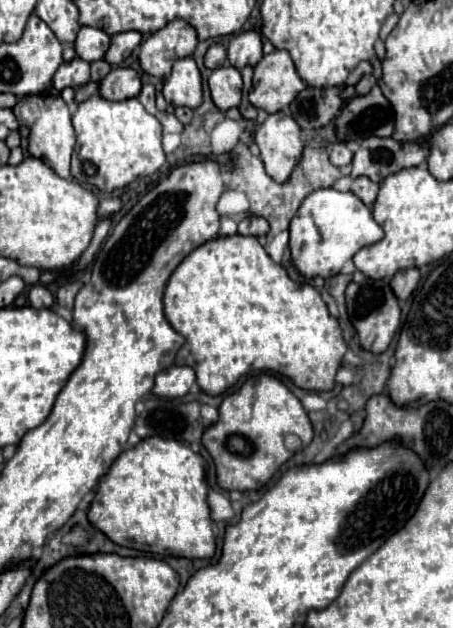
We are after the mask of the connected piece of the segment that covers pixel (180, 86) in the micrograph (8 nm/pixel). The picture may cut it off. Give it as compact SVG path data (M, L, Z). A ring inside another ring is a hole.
M193 57L177 59L173 63L173 71L165 81L163 87L165 101L169 105L185 105L185 107L199 107L203 89L201 89L201 73Z

